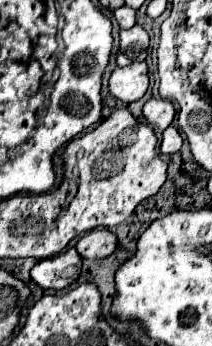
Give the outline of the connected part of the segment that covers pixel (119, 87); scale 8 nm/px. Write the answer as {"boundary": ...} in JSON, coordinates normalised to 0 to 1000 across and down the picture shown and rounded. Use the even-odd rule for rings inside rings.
{"boundary":[[[623,179],[594,197],[547,197],[519,220],[519,266],[585,301],[660,289],[698,260],[689,179]]]}

